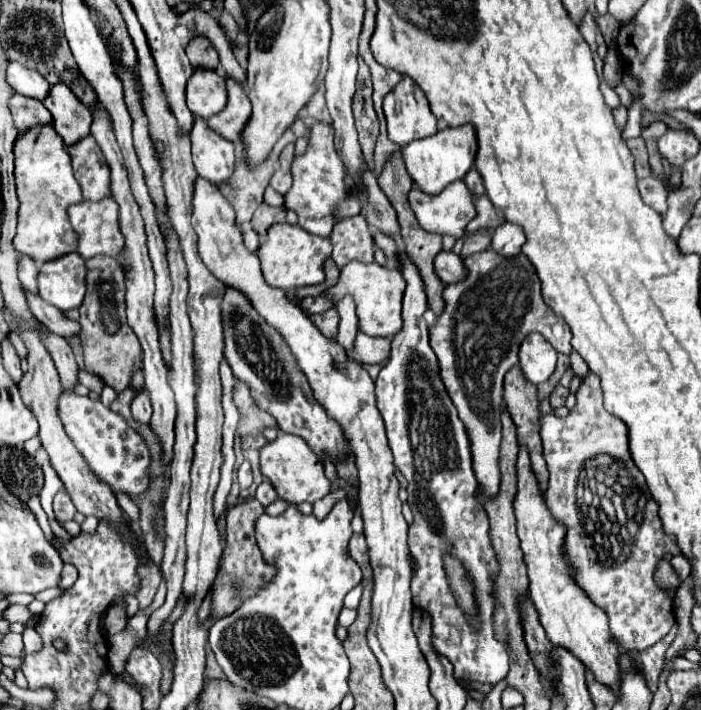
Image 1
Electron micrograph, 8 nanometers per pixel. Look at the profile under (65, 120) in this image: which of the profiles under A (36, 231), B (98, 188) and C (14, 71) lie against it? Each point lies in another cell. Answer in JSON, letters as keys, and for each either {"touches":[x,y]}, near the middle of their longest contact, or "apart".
{"A":{"touches":[58,134]},"B":{"touches":[78,140]},"C":{"touches":[47,94]}}

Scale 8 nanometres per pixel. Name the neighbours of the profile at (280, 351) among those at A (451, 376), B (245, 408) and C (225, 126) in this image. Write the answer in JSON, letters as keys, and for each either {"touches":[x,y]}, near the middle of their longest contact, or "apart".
{"A":"apart","B":{"touches":[256,404]},"C":"apart"}

